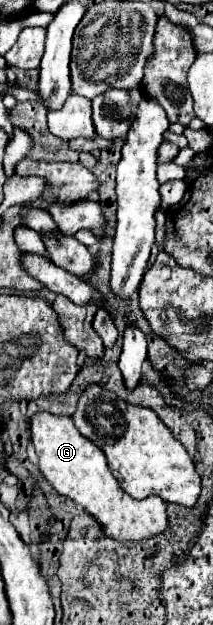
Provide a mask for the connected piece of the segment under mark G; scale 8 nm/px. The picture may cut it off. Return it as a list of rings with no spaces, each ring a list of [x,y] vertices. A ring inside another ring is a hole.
[[[37,413],[31,421],[31,443],[39,459],[39,469],[53,489],[83,505],[107,537],[115,541],[143,541],[167,531],[167,503],[159,497],[137,501],[127,495],[111,475],[103,451],[99,451],[99,447],[95,447],[87,437],[79,435],[71,417]]]

